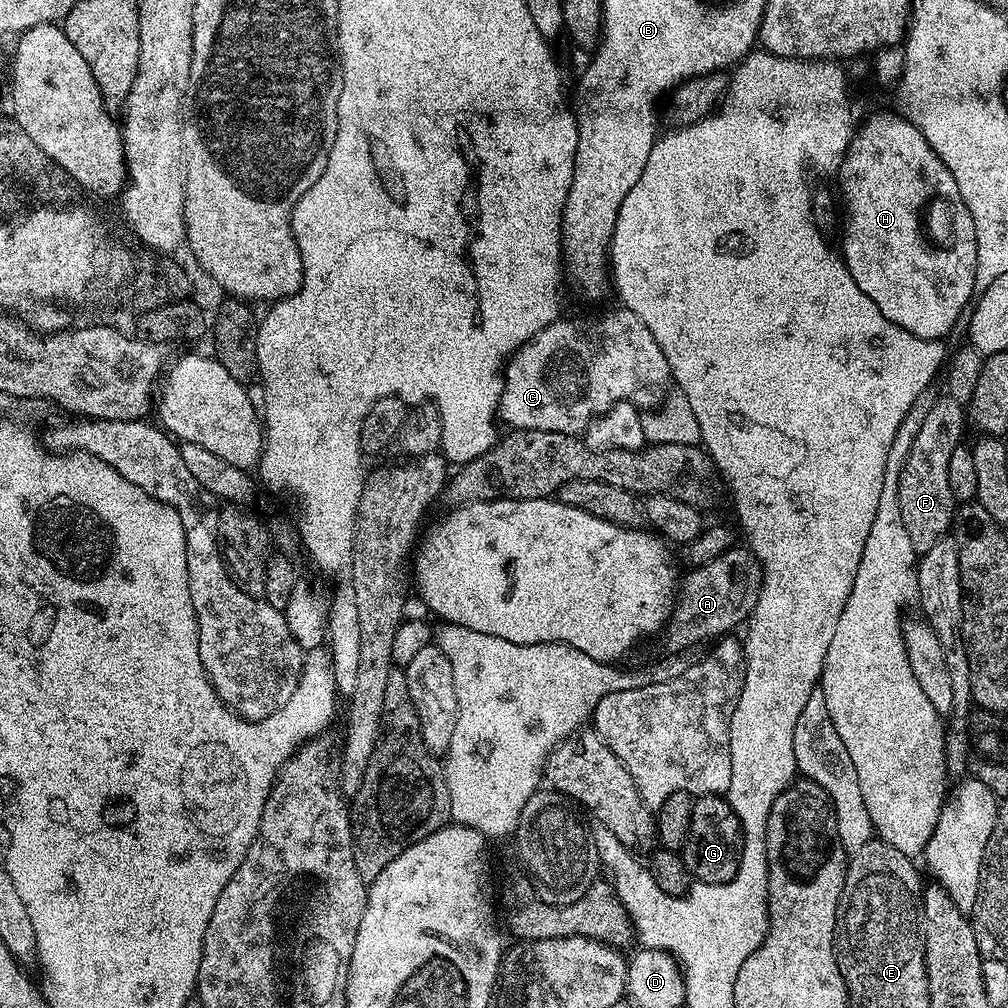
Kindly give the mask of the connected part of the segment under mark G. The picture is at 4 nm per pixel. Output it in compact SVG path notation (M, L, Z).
M698 796L693 799L690 830L682 849L685 866L693 881L702 884L725 884L738 874L740 855L744 845L738 814L724 796Z

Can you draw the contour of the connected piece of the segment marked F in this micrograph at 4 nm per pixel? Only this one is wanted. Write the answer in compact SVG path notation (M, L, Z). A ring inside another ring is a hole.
M944 394L933 402L930 414L923 420L906 464L902 468L898 482L898 506L902 510L902 526L910 534L910 542L917 554L930 550L934 542L949 535L954 524L958 502L950 494L950 482L946 479L946 469L950 454L961 447L960 435L966 428L966 408L951 396Z

